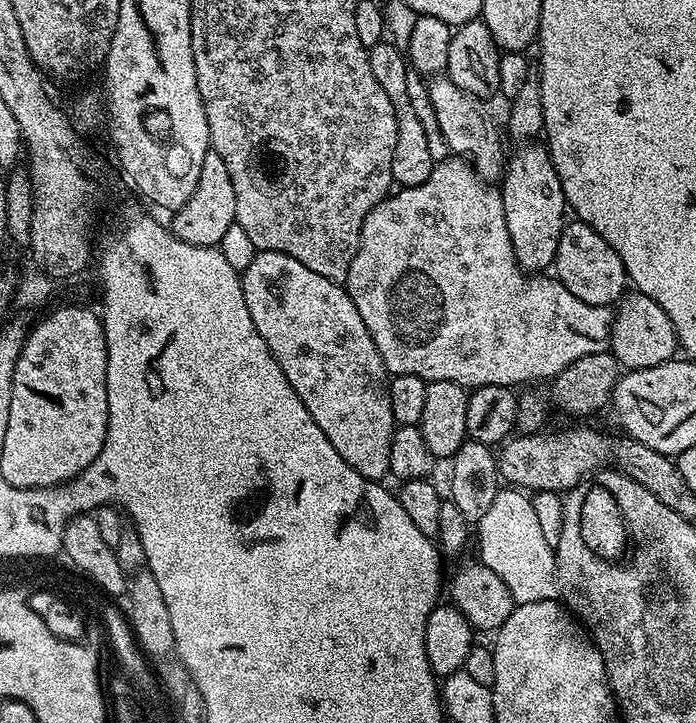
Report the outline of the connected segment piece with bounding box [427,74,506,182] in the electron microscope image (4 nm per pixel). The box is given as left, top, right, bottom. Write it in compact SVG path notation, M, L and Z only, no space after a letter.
M441 74L429 79L428 100L432 103L432 112L436 115L436 124L440 127L440 136L448 143L449 153L469 161L478 175L489 182L496 182L504 175L506 155L500 145L500 136L492 125L490 117L484 113L481 97L472 96L466 90L454 86L447 75Z

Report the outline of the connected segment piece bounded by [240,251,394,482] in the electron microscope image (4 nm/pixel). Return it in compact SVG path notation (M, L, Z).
M257 251L254 262L246 266L240 285L246 298L246 310L250 310L254 326L258 326L258 334L262 334L274 362L282 366L286 382L294 386L294 394L302 398L302 406L306 406L314 422L318 422L318 430L330 438L330 446L334 446L358 474L368 480L383 481L383 476L389 475L394 431L388 393L390 373L382 362L382 354L378 354L378 346L374 346L370 330L366 330L366 322L362 322L362 314L358 314L358 306L348 297L347 287L330 278L322 278L322 274L314 274L314 270L302 266L298 258L262 251Z

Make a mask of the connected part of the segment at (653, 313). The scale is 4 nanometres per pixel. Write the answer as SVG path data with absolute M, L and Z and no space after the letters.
M632 290L621 296L615 305L610 351L624 370L658 366L677 355L676 331L658 302L646 298L646 294Z

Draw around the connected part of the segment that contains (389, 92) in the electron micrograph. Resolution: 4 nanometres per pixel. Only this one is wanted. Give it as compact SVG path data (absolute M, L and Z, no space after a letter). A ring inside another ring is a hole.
M381 42L368 49L370 58L370 70L374 70L374 78L378 78L378 86L386 90L386 98L396 111L398 122L398 138L394 146L394 158L392 159L392 179L400 188L413 188L422 182L426 182L432 173L434 157L432 148L428 145L428 132L412 105L412 96L408 93L408 76L410 77L410 65L405 53L400 52L389 42Z

